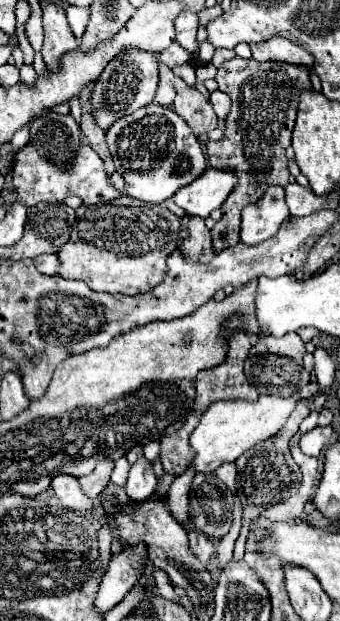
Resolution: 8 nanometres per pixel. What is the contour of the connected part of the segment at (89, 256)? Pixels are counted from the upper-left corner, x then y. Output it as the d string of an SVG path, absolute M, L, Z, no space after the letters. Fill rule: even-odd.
M120 197L118 201L100 203L92 207L80 205L76 209L76 221L72 225L70 239L56 253L60 259L58 275L64 279L84 281L92 291L108 291L122 295L136 295L148 291L158 285L166 273L166 257L168 253L172 253L172 249L178 247L178 227L180 219L172 211L164 209L162 205L142 203L132 197Z

